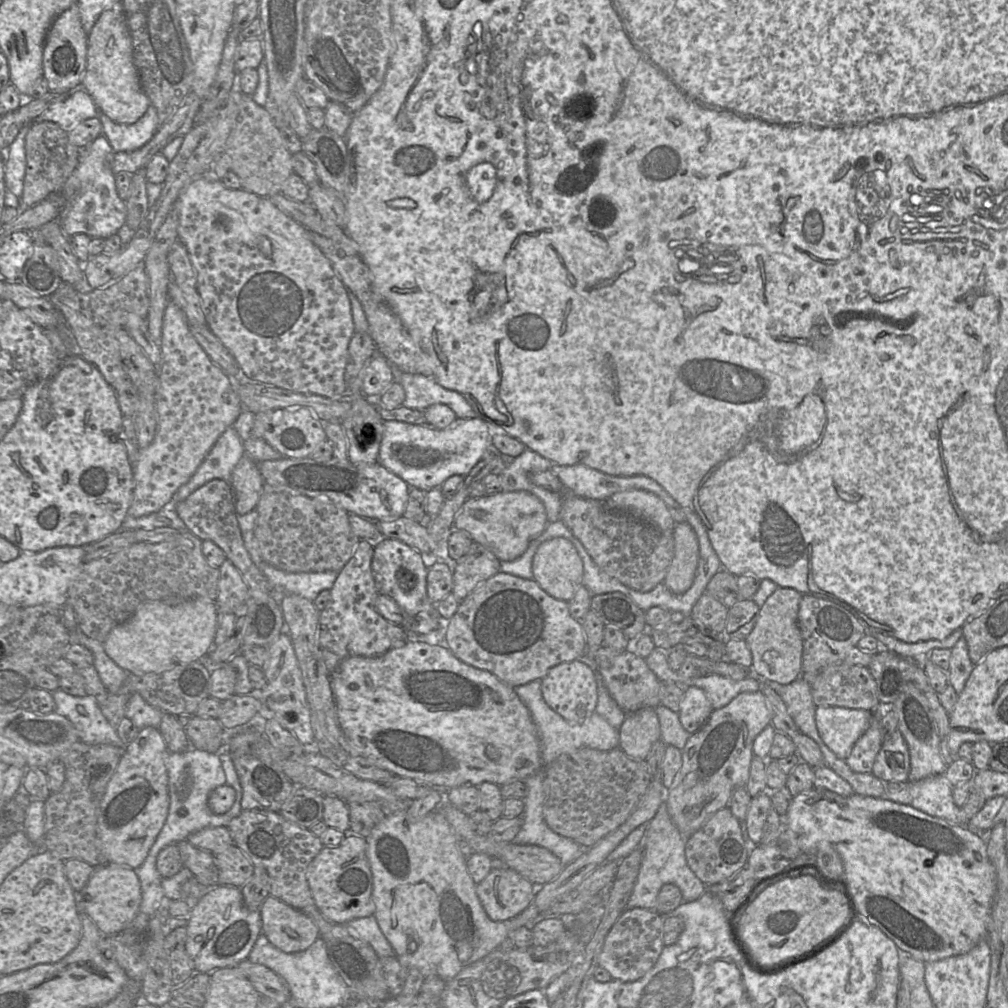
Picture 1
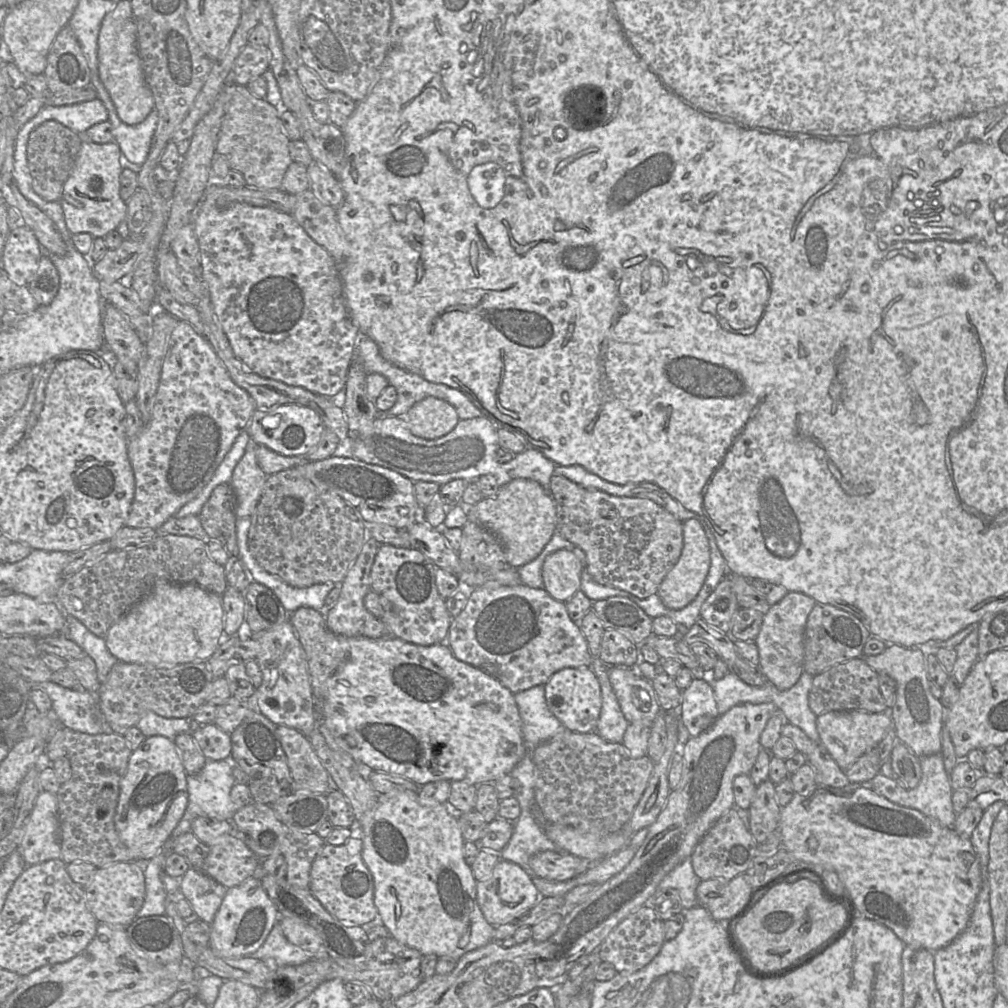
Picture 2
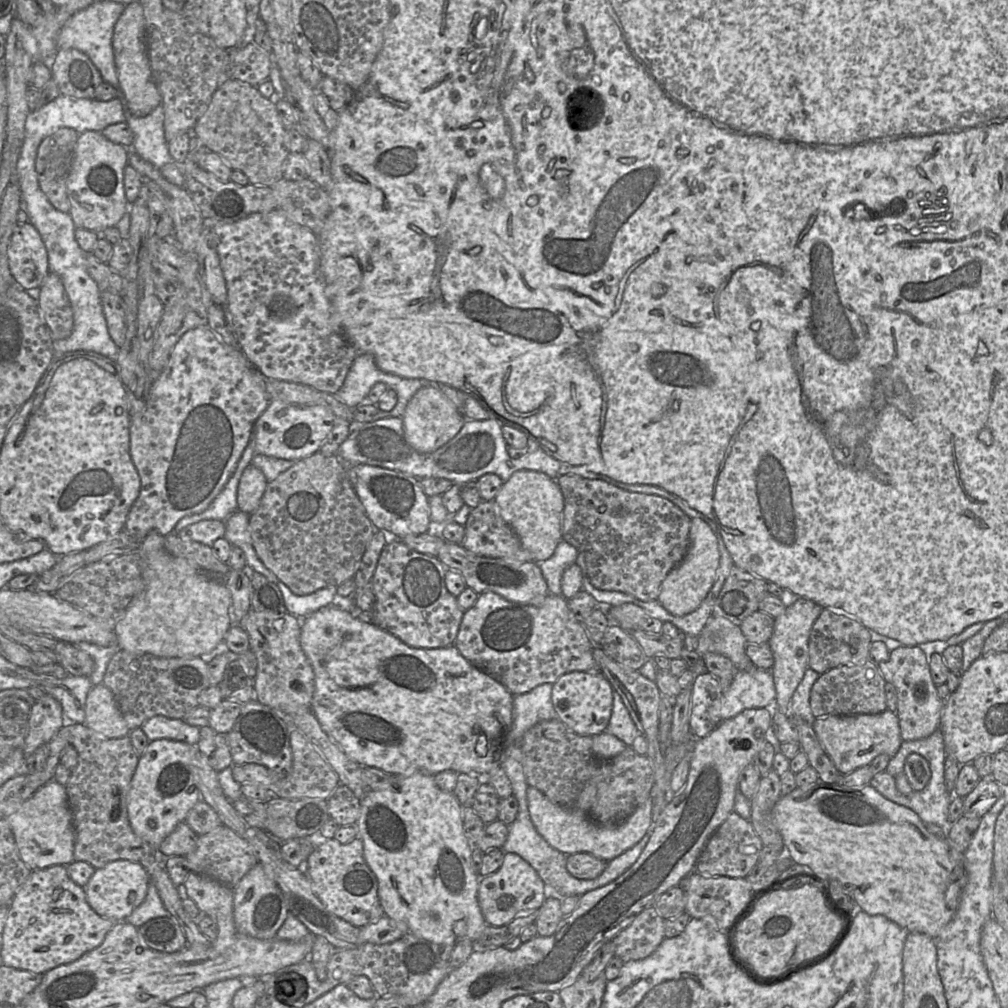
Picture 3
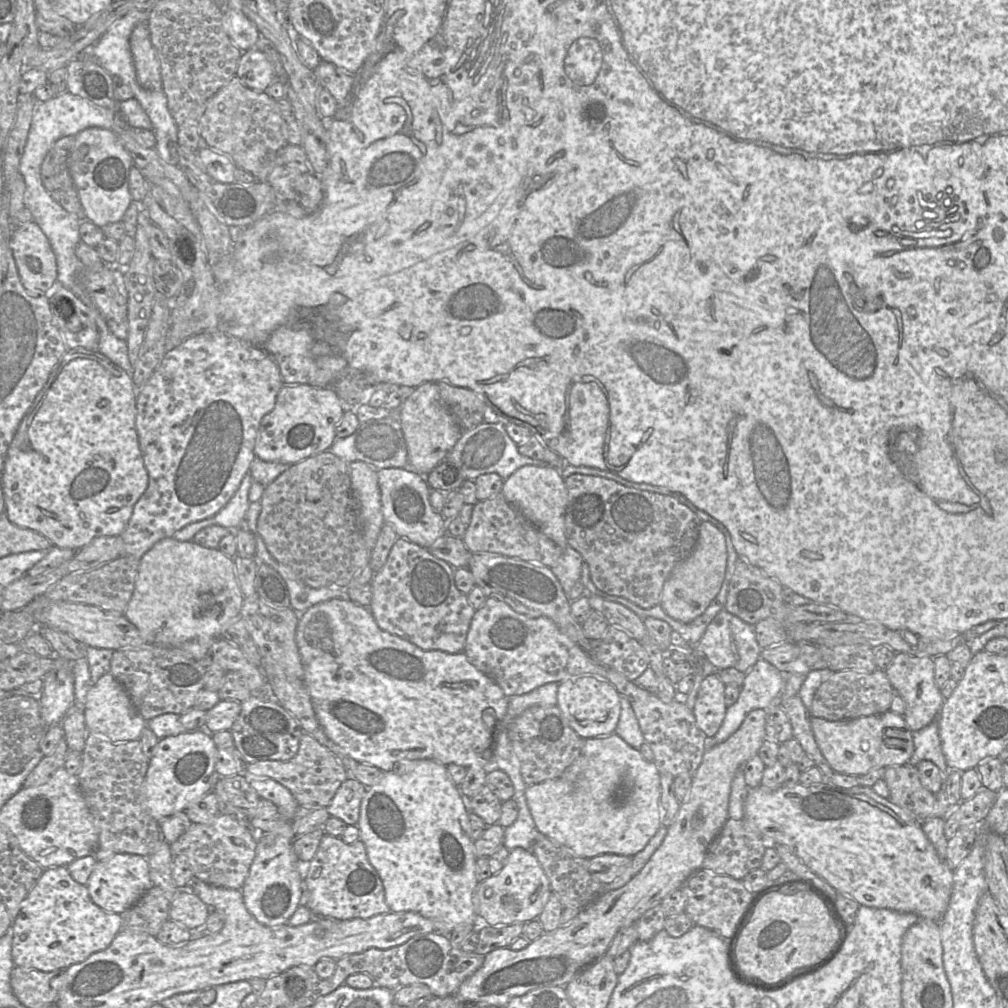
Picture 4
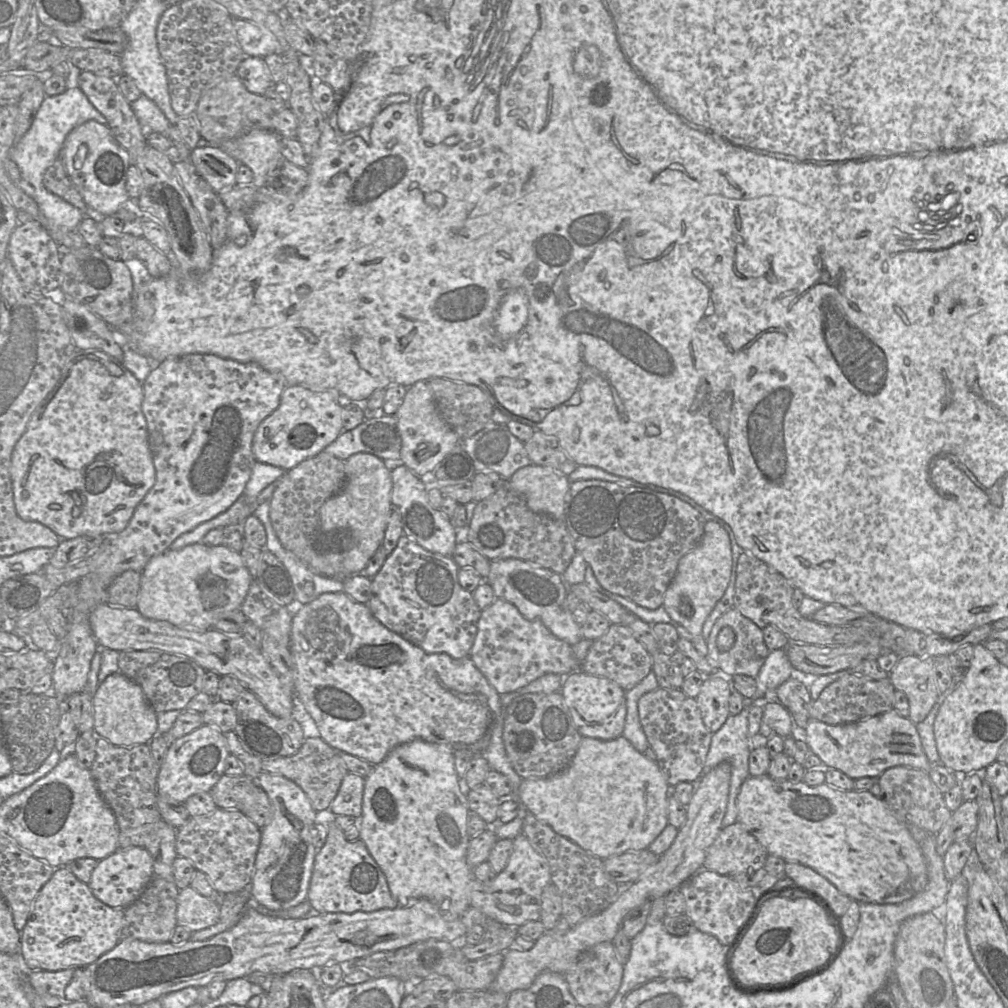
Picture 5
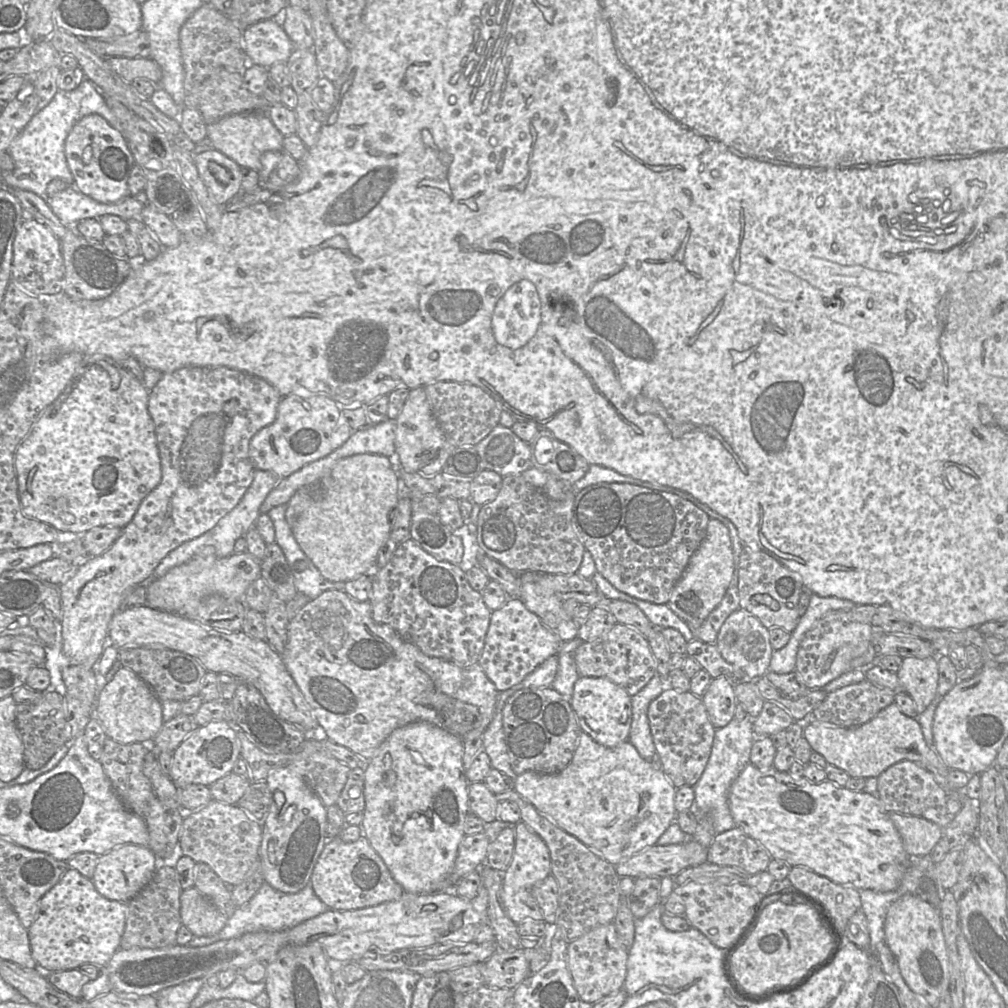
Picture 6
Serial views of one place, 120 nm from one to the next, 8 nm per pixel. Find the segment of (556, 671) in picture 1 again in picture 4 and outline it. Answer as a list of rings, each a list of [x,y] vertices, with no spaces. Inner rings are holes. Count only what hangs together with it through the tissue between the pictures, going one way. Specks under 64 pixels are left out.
[[[581,676],[559,683],[557,706],[570,727],[583,739],[607,736],[615,733],[621,704],[617,689],[606,679]]]

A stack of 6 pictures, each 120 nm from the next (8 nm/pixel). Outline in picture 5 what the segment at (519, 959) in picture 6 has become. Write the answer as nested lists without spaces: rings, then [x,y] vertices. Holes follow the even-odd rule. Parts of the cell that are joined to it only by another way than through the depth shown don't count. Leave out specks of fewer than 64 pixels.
[[[429,939],[397,950],[381,951],[357,958],[341,965],[344,975],[354,970],[364,970],[371,978],[396,977],[414,986],[433,976],[449,977],[458,991],[488,990],[495,980],[503,963],[503,953],[495,953],[478,960],[467,960],[461,953],[459,944]]]

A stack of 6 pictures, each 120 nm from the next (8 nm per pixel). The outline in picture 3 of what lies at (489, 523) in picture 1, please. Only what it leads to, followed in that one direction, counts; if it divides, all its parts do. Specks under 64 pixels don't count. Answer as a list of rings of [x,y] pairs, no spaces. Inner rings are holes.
[[[519,470],[505,481],[494,498],[503,520],[519,537],[522,546],[540,563],[551,557],[562,540],[563,494],[556,480],[544,473]]]

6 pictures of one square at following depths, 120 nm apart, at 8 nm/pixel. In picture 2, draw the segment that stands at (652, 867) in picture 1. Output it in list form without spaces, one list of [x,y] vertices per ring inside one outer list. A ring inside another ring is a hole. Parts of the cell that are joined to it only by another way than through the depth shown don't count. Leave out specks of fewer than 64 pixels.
[[[687,857],[671,870],[659,883],[658,891],[676,889],[684,910],[698,906],[696,889],[700,883],[693,870],[691,857]]]

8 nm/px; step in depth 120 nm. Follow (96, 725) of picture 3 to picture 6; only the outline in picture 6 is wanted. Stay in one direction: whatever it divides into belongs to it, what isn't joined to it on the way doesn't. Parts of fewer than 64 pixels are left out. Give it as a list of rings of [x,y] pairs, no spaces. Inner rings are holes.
[[[121,667],[97,699],[96,719],[106,736],[121,744],[142,743],[153,739],[162,724],[162,706],[153,690],[133,671]]]

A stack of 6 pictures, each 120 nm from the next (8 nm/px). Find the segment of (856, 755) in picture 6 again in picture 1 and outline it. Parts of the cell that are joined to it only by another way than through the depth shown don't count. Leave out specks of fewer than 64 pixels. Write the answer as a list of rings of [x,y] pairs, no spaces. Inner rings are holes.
[[[816,707],[815,722],[825,745],[846,760],[854,744],[868,729],[873,712],[844,707]]]

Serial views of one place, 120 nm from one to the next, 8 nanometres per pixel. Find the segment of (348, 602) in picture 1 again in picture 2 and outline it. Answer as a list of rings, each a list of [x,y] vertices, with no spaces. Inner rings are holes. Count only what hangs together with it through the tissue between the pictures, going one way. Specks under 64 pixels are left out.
[[[368,537],[356,560],[349,568],[341,582],[341,592],[337,602],[325,612],[325,625],[330,632],[346,637],[363,636],[372,639],[389,636],[385,624],[373,616],[364,606],[364,597],[371,590],[370,573],[378,548],[377,541]]]

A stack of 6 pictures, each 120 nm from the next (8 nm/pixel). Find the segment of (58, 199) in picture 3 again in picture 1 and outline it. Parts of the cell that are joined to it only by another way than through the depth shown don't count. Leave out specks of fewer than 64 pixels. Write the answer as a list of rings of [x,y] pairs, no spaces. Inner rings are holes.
[[[43,121],[34,124],[25,137],[26,169],[23,192],[19,197],[18,214],[28,207],[58,194],[80,161],[83,148],[70,143],[68,132],[57,123]]]

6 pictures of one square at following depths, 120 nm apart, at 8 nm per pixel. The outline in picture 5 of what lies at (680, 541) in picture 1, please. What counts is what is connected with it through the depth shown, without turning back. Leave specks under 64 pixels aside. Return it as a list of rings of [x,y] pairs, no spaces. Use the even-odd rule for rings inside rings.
[[[706,521],[700,543],[678,562],[673,579],[664,594],[663,607],[669,616],[692,635],[696,650],[707,656],[706,640],[702,629],[716,603],[723,596],[731,576],[732,550],[727,532],[716,522]]]

